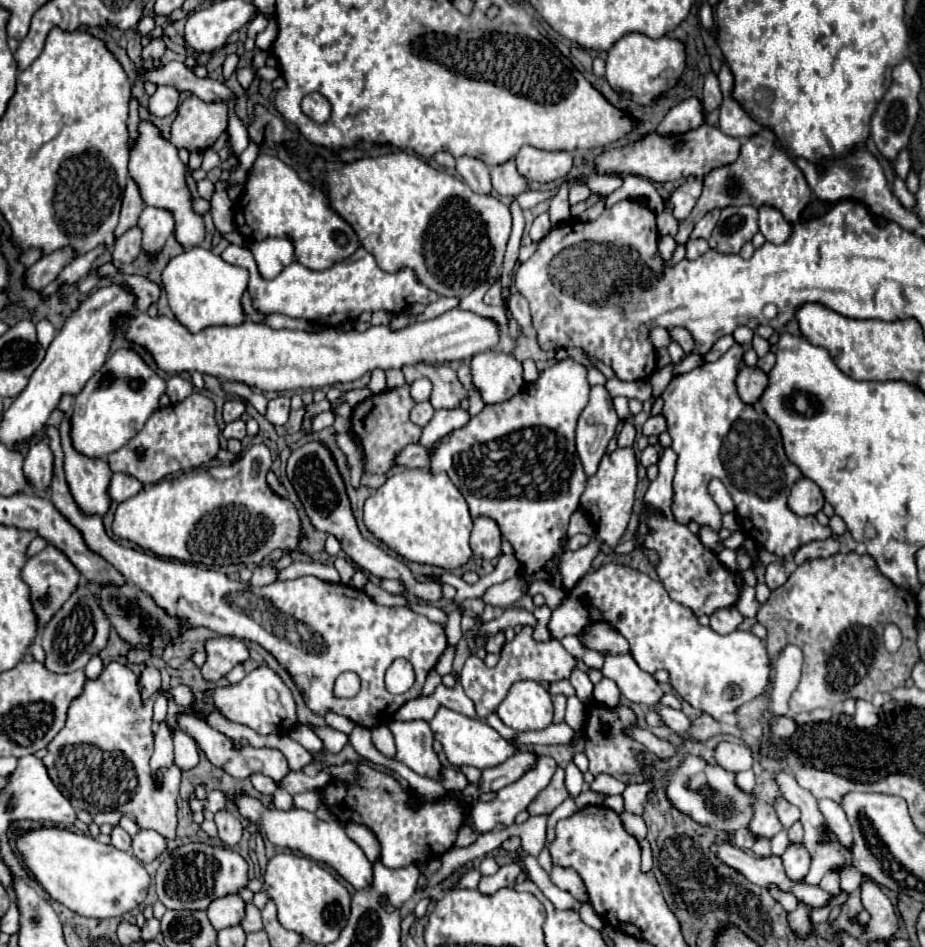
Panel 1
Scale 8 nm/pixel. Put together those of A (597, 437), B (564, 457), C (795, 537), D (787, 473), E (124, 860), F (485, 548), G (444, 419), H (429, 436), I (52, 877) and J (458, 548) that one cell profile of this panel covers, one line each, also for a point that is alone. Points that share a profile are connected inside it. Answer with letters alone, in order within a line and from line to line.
A
B
C D
E I
F
G H
J

